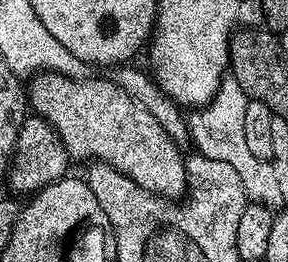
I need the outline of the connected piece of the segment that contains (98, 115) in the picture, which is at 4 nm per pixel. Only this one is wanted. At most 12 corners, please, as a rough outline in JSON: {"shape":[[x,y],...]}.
{"shape":[[45,73],[29,107],[72,160],[178,200],[184,152],[110,78]]}

